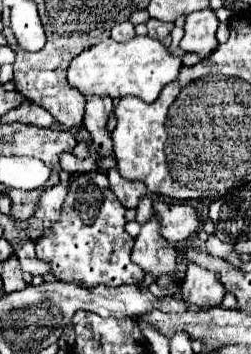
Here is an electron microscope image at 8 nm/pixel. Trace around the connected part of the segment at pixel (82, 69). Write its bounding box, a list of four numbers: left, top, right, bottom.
[68,36,182,102]

